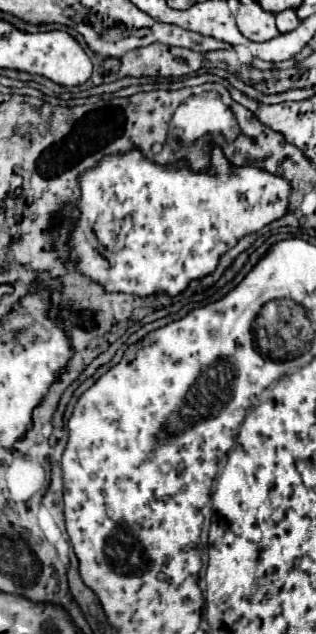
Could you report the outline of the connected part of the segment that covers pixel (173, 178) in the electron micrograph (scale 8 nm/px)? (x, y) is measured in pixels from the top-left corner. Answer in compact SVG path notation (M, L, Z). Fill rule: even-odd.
M213 148L211 167L207 173L193 174L185 164L159 166L149 162L139 150L131 150L121 156L107 156L97 168L81 174L81 210L79 226L73 232L71 248L77 268L103 284L107 292L131 292L137 296L149 296L155 292L167 292L175 296L187 288L191 278L201 278L215 270L219 256L237 244L245 234L257 232L269 222L281 218L289 204L289 184L269 172L253 166L235 168L223 155L221 148ZM91 232L97 242L91 240Z

